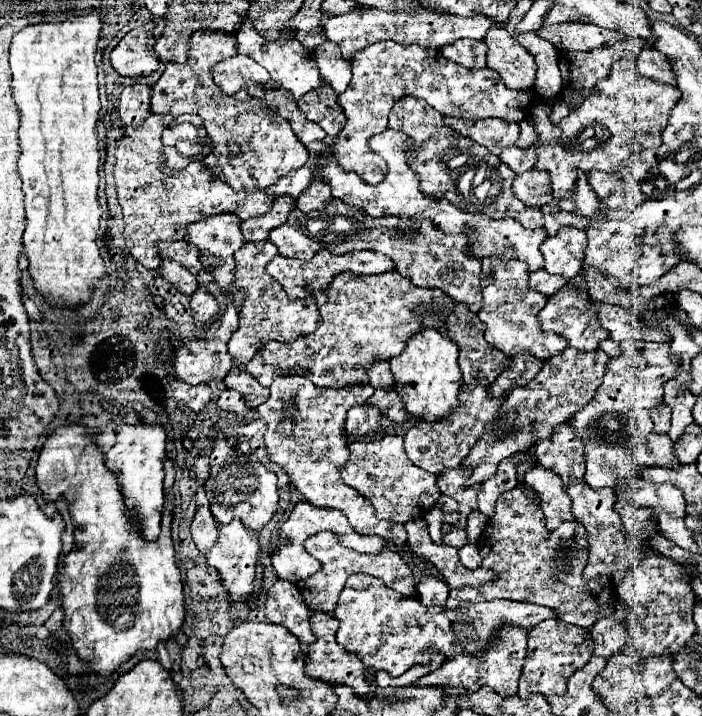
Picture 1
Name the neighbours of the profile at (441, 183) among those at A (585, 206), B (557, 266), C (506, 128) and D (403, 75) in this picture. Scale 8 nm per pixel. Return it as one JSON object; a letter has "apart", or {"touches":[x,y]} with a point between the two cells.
{"A":{"touches":[566,211]},"B":{"touches":[567,225]},"C":{"touches":[477,143]},"D":{"touches":[425,100]}}

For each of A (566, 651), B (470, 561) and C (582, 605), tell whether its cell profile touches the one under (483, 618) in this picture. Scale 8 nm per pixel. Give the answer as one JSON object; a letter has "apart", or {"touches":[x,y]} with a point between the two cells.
{"A":{"touches":[541,621]},"B":"apart","C":{"touches":[506,599]}}

